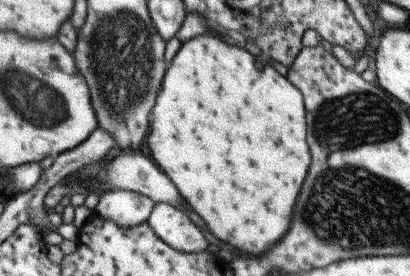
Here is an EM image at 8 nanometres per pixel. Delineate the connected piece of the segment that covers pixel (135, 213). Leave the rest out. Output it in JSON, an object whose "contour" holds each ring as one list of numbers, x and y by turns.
{"contour":[[113,189,105,192,94,212,97,212,103,220,109,220,117,224,119,228,131,228,137,226,151,216,155,203,150,198,135,191]]}

